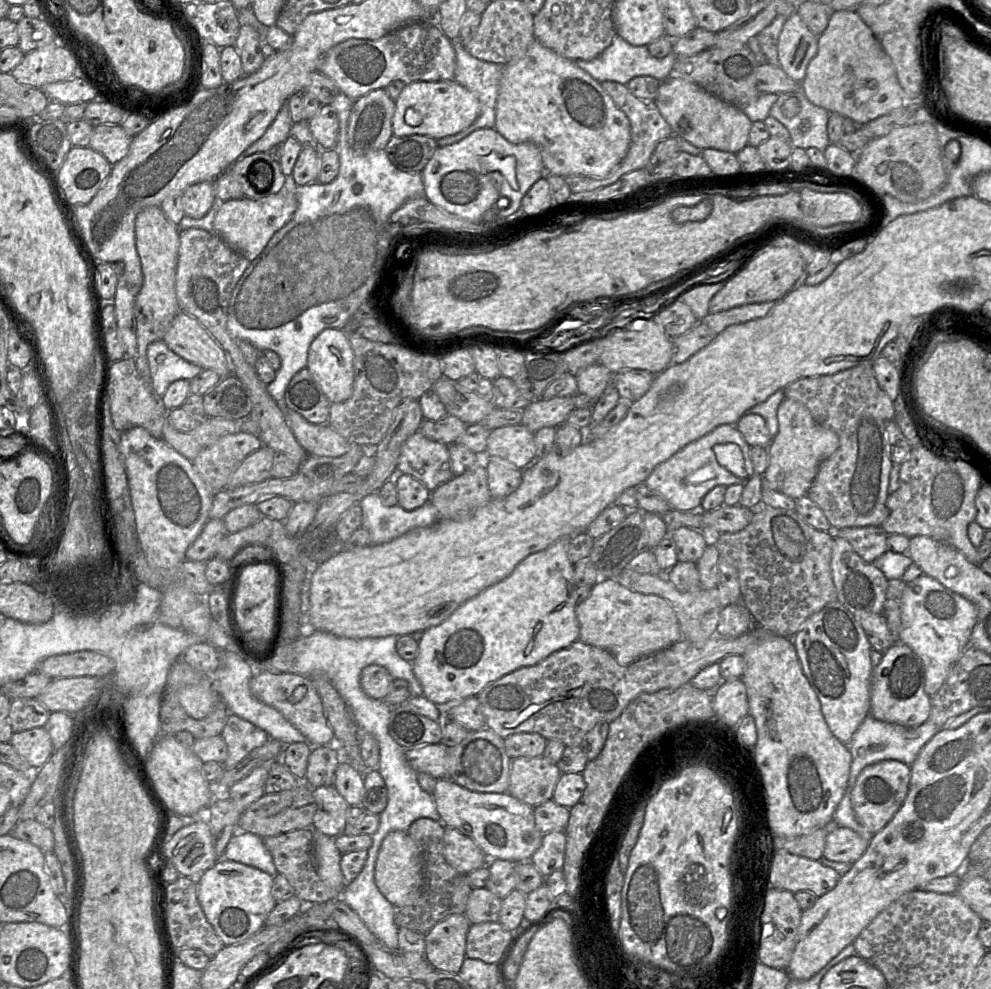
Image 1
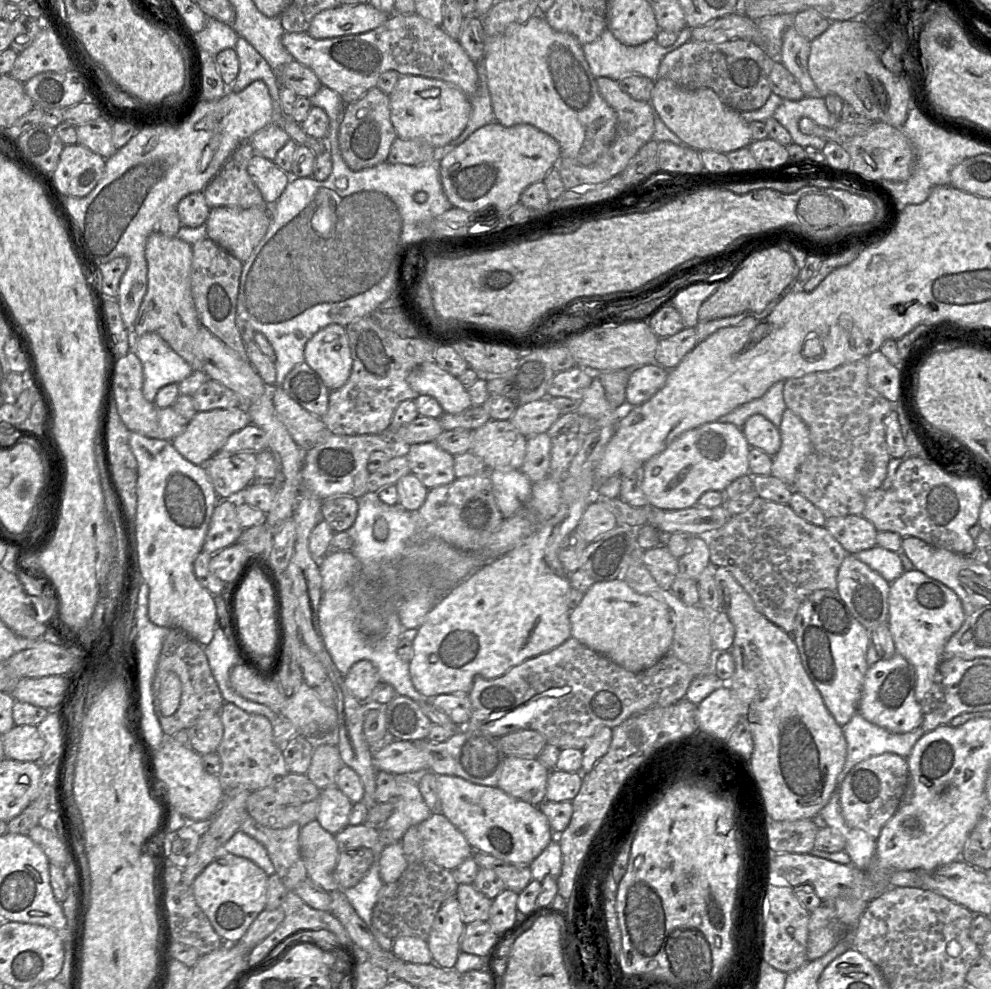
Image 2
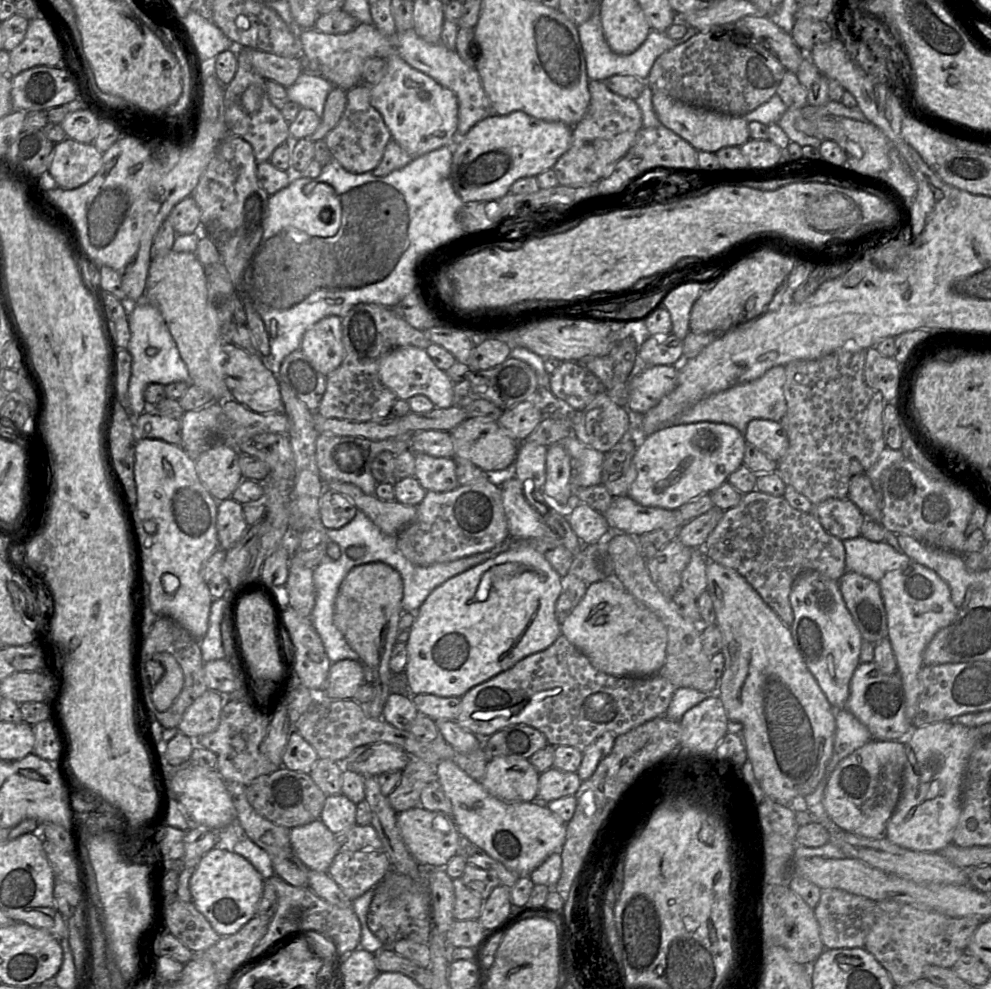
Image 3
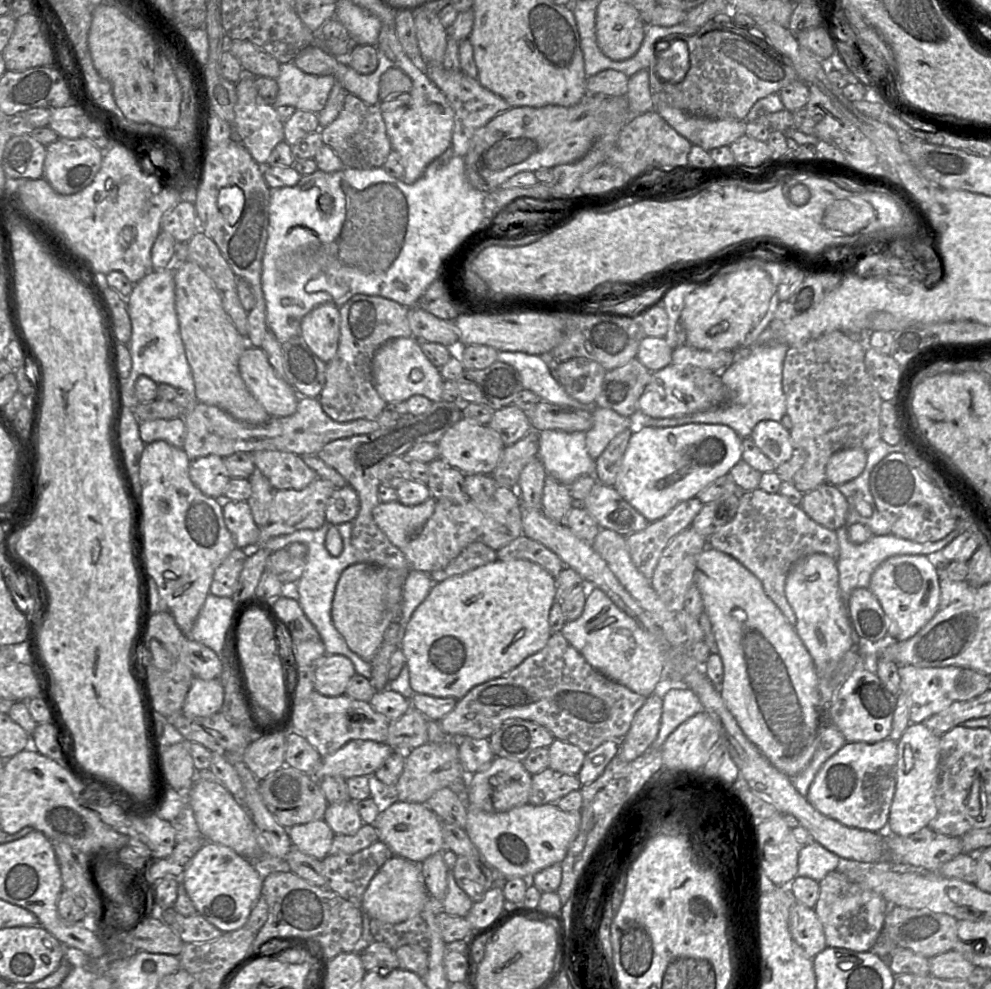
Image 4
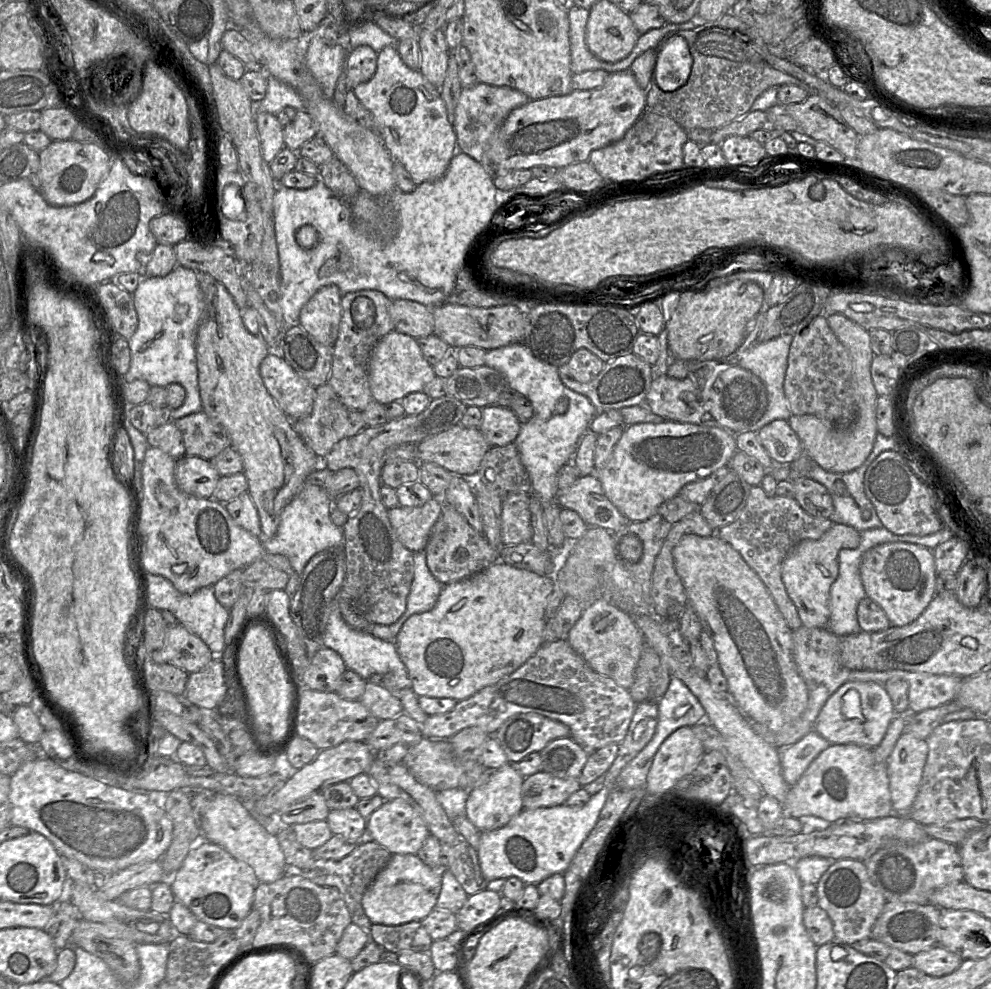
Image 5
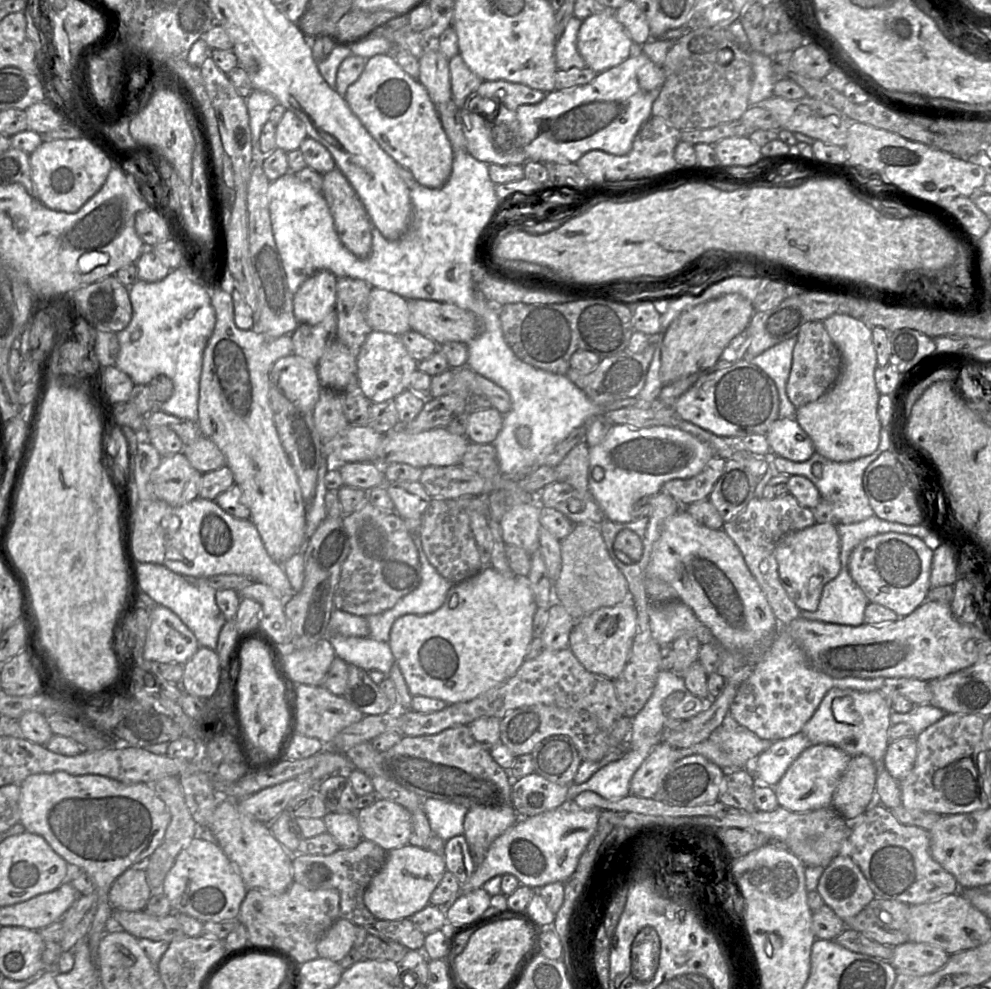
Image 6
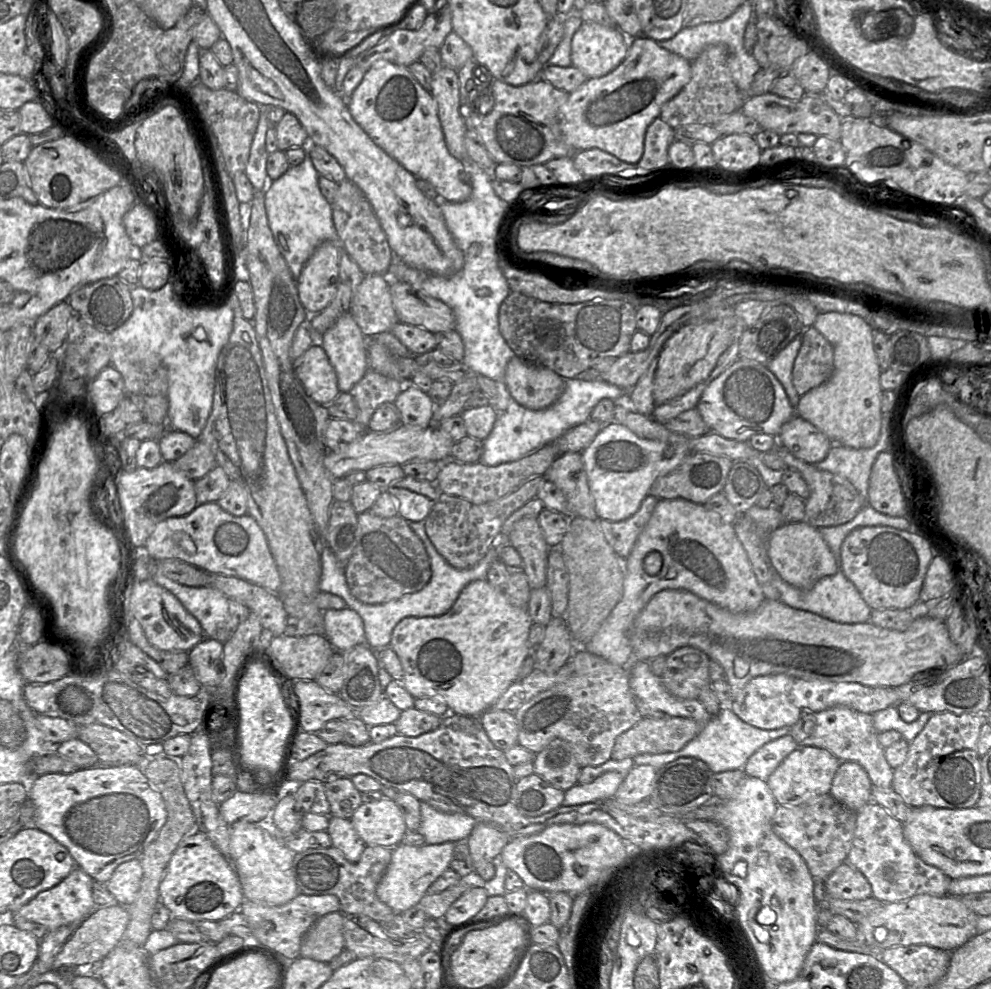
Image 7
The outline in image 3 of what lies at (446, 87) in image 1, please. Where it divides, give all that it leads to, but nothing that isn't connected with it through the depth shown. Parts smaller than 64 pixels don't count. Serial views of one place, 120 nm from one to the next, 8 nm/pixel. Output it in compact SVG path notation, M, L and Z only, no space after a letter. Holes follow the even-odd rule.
M399 55L386 59L387 71L381 81L370 87L371 105L381 114L395 140L413 159L446 146L458 129L458 100L456 95L430 76L414 69Z

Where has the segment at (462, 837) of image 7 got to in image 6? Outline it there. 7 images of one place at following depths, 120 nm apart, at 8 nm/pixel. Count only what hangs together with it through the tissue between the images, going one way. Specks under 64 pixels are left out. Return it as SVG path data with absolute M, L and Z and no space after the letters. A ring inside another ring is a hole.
M423 799L422 807L428 817L434 835L443 840L464 834L464 819L468 808L439 799Z

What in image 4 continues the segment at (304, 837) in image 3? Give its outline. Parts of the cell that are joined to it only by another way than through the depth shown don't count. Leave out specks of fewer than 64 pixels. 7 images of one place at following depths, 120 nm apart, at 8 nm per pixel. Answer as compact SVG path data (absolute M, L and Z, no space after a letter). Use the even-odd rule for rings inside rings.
M323 819L286 829L293 846L301 852L318 860L329 855L335 833Z

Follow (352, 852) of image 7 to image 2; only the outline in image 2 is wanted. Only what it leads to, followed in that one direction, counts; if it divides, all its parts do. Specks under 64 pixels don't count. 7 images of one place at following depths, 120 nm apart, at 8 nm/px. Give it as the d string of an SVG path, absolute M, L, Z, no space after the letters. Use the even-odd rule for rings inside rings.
M336 786L320 791L316 820L333 835L349 825L353 802Z

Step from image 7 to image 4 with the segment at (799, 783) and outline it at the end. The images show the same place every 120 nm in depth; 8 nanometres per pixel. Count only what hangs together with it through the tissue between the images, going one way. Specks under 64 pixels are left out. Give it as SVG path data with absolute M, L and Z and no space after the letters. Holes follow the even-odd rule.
M846 742L816 773L806 799L820 813L841 824L871 832L886 832L896 787L897 742Z

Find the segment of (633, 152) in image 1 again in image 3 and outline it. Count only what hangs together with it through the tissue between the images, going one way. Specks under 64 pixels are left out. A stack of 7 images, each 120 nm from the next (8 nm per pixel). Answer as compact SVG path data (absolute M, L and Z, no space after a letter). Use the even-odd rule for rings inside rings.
M590 80L588 84L590 103L582 119L572 127L571 147L562 154L552 167L560 185L577 188L597 183L608 176L615 164L633 145L637 132L642 128L642 114L635 100L620 96L609 90L602 81Z

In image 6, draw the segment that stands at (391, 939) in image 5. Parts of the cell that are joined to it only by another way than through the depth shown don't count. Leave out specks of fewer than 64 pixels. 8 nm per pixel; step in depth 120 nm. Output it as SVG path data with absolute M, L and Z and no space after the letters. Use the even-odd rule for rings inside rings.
M410 918L395 921L377 920L373 927L408 950L423 950L425 935L416 928Z

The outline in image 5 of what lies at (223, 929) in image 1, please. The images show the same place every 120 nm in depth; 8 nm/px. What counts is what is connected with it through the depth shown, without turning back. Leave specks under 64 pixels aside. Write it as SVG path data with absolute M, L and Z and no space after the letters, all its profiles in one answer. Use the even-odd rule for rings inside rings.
M212 842L191 849L180 868L163 881L169 882L175 901L189 908L197 920L226 930L236 930L253 909L254 893L261 883L248 864Z

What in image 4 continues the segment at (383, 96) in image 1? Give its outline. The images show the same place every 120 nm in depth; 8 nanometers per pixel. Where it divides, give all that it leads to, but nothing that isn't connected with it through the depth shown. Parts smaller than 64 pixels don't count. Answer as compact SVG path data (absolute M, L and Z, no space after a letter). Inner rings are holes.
M351 93L345 94L343 108L338 117L328 126L320 128L320 132L323 143L335 151L345 167L381 167L392 150L378 106L369 105Z

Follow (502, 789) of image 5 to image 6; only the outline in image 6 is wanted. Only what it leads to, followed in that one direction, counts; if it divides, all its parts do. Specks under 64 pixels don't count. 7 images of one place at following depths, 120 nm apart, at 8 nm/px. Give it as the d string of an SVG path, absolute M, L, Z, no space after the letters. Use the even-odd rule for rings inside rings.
M512 805L475 806L470 808L465 816L463 835L469 847L482 847L488 850L491 843L514 826L519 818Z

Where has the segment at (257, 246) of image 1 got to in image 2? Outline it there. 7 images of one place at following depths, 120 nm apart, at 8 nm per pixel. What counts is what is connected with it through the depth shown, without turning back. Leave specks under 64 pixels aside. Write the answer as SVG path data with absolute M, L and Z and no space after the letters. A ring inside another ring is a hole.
M211 208L206 220L207 237L234 257L246 262L270 225L268 208Z

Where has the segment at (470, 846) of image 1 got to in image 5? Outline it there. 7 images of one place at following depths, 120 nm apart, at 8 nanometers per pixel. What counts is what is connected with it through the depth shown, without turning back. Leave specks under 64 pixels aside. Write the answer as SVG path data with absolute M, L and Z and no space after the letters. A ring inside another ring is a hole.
M403 799L384 800L366 819L367 838L384 846L391 854L417 854L430 831L420 813Z

